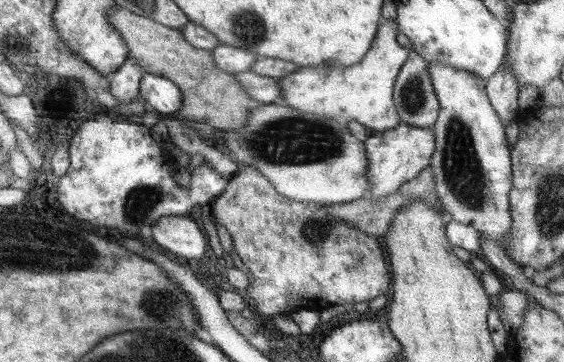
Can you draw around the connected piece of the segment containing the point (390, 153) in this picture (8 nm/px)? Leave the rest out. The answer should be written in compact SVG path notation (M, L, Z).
M401 123L393 130L378 132L376 136L366 138L365 148L369 158L371 190L364 197L382 199L386 195L397 193L410 180L417 179L426 166L431 166L431 160L436 151L436 142L432 129Z

